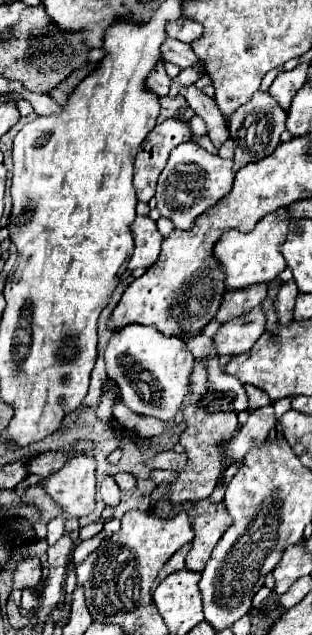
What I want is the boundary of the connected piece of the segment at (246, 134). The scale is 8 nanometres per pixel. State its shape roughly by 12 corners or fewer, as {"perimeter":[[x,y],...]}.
{"perimeter":[[255,92],[229,118],[233,172],[273,154],[287,114]]}

